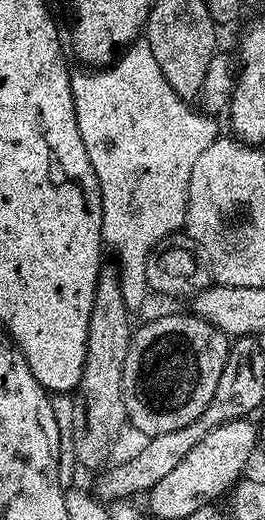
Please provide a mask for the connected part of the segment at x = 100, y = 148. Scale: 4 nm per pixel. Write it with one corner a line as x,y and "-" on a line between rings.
143,37
138,38
124,48
112,63
100,69
77,70
74,70
71,75
71,93
75,101
75,117
79,121
79,137
83,137
83,149
87,149
91,169
95,169
95,177
99,181
99,189
101,190
101,204
103,205
101,238
104,246
108,250
110,247
113,250
114,257
117,258
115,267
120,274
123,301
126,302
129,309
135,309
135,307
143,306
145,298
151,295
150,285
147,281
148,255
152,253
157,243
171,235
178,234
184,228
185,210
188,203
188,182
191,181
191,171
195,166
195,161
198,160
203,151
218,139
218,120
198,113
186,100
179,97
179,93
175,93
175,89
171,89
171,85
167,85
167,77
163,77
163,69
159,69
159,61
155,61
155,53
151,53
151,45

